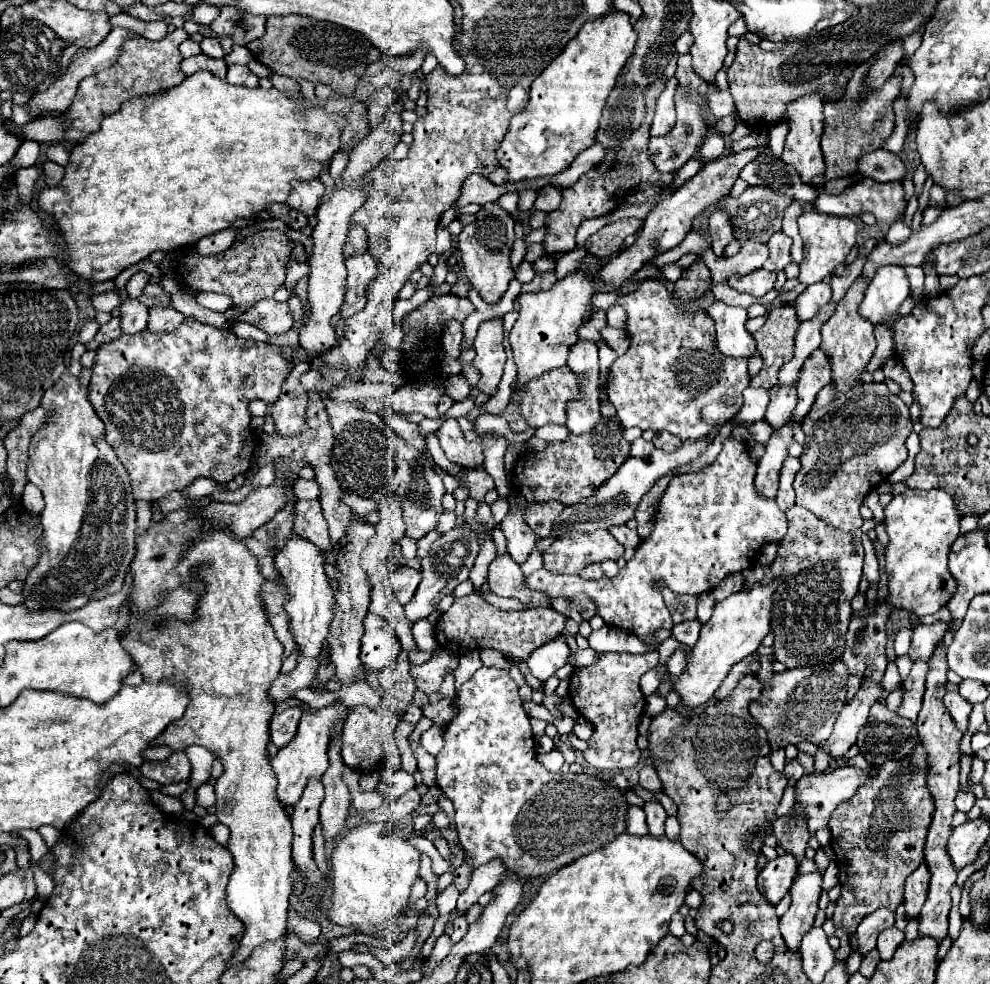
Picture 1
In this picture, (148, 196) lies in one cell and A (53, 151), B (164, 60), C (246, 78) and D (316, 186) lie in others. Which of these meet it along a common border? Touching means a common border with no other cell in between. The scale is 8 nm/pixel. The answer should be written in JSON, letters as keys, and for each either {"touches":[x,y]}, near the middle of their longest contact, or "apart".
{"A":{"touches":[68,159]},"B":{"touches":[126,101]},"C":{"touches":[240,85]},"D":{"touches":[301,181]}}

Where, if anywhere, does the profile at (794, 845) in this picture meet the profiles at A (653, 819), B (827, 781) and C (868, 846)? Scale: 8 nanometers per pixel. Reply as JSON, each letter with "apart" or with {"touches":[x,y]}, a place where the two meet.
{"A":"apart","B":{"touches":[804,819]},"C":"apart"}

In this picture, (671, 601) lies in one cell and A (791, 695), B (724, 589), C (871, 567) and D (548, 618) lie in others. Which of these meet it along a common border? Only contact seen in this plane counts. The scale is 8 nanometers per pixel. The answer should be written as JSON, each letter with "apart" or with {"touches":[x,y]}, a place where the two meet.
{"A":"apart","B":"apart","C":"apart","D":"apart"}

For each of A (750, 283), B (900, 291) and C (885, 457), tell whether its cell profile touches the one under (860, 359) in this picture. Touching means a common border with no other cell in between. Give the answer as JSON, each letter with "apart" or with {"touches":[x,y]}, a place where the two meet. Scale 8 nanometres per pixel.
{"A":"apart","B":{"touches":[859,306]},"C":{"touches":[844,391]}}

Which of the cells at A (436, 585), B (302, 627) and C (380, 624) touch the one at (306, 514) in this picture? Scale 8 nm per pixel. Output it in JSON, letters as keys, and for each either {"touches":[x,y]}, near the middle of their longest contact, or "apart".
{"A":"apart","B":{"touches":[308,541]},"C":"apart"}

